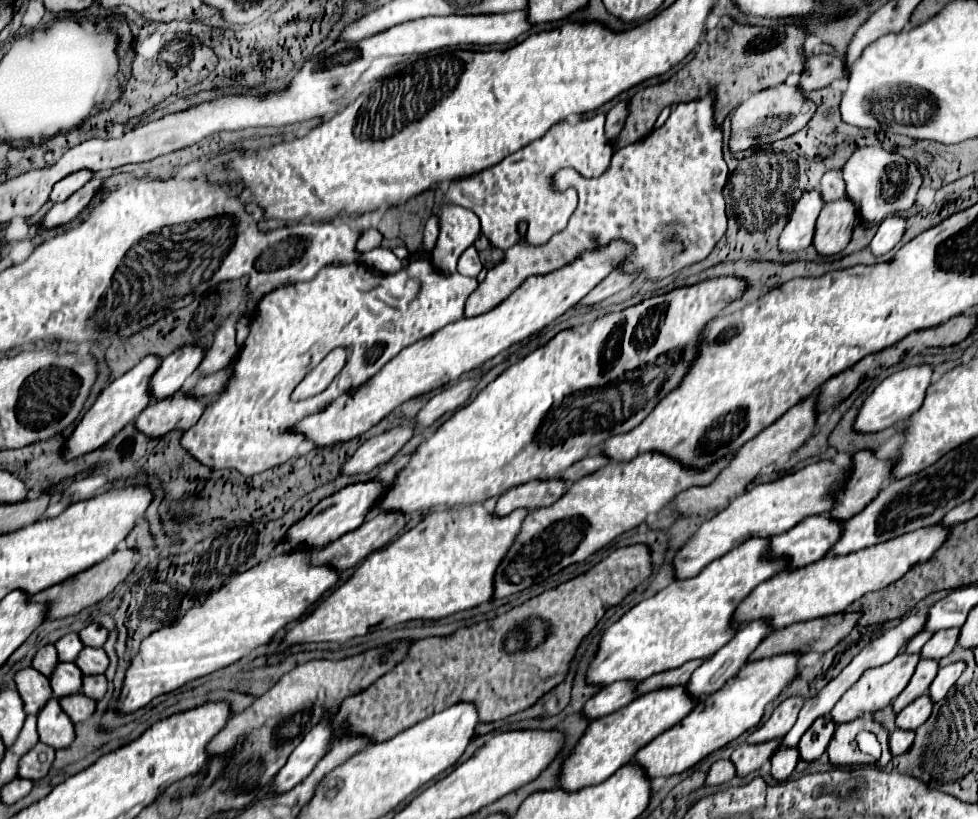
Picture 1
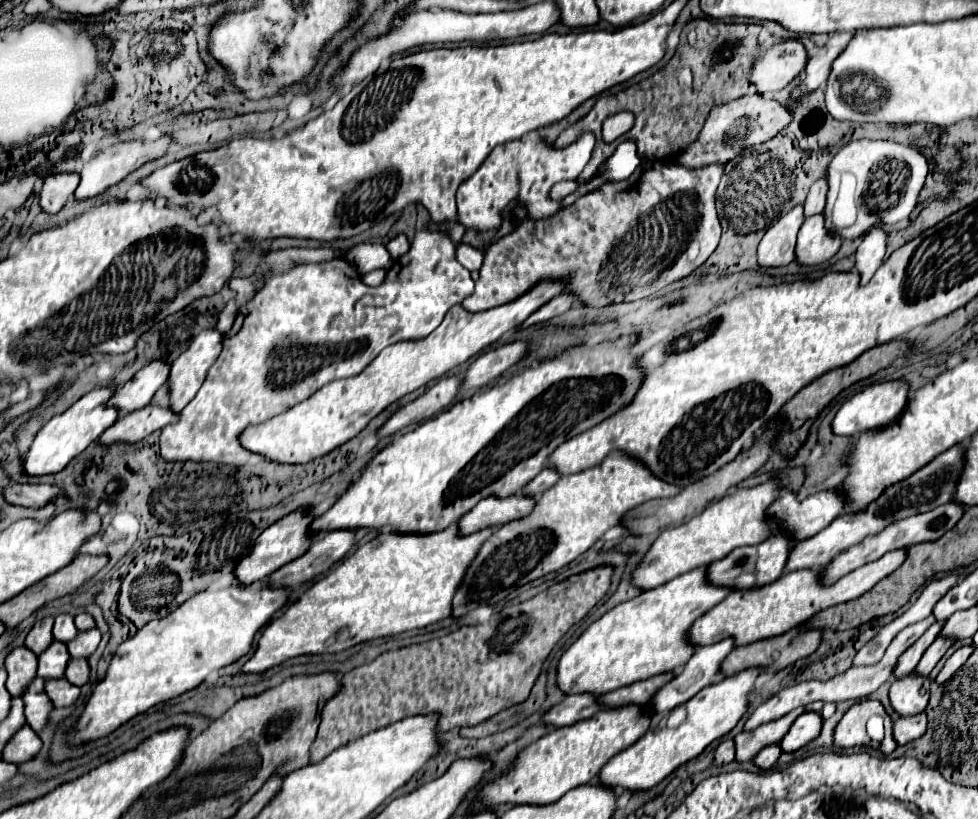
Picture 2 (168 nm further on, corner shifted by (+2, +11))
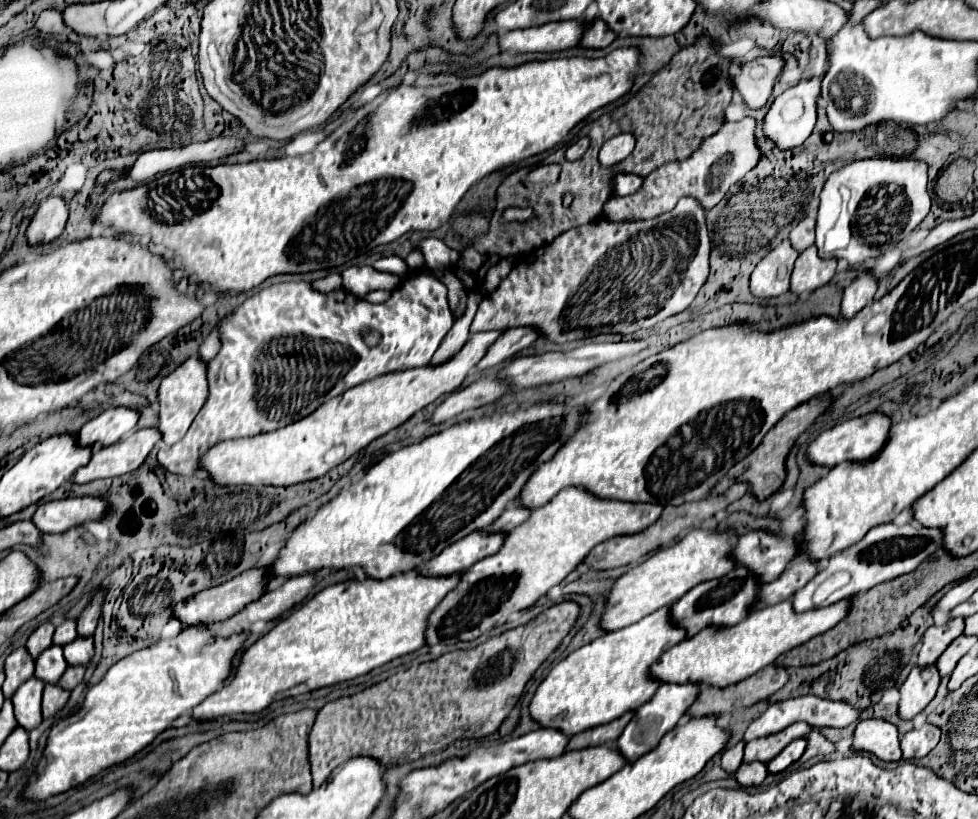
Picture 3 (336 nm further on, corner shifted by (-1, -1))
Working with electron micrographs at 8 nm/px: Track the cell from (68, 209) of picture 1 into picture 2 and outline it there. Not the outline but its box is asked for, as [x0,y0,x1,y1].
[76,134,176,198]

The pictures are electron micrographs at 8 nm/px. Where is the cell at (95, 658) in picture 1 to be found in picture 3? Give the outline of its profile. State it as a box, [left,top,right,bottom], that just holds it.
[63,638,95,666]

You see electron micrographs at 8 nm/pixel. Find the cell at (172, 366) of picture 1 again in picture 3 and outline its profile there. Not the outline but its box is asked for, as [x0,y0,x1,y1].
[79,406,139,444]

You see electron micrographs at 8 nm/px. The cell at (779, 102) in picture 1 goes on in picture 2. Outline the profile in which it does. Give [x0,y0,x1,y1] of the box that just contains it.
[672,94,792,168]

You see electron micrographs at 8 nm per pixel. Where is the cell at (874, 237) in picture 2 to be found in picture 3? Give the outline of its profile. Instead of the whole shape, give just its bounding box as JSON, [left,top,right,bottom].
[841,270,877,318]

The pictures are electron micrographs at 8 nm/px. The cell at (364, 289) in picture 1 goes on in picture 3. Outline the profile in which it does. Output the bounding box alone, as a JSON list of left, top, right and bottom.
[157,268,453,476]

